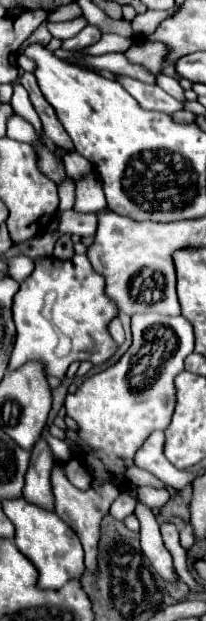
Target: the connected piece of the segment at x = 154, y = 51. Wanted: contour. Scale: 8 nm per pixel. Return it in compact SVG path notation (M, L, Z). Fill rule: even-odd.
M140 42L132 44L132 48L128 48L124 52L124 56L132 62L132 64L138 64L138 66L144 66L146 70L152 70L154 74L160 72L160 60L166 56L166 46L160 44L160 42L154 42L154 44L144 44L140 46Z

